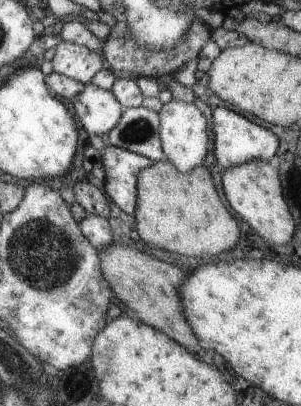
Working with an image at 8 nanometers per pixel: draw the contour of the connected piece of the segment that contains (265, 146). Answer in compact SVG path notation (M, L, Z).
M218 103L212 106L211 130L213 130L213 156L221 168L231 168L241 163L262 160L269 161L275 156L279 140L270 130L265 129L247 119L247 116L220 107Z

